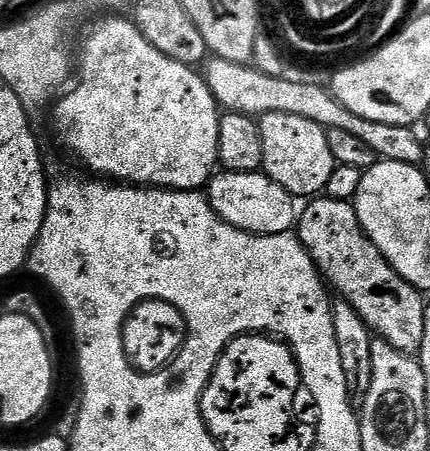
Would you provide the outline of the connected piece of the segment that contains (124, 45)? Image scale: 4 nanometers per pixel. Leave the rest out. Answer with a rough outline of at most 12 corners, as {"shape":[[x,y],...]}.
{"shape":[[101,17],[57,131],[94,176],[201,191],[222,112]]}

